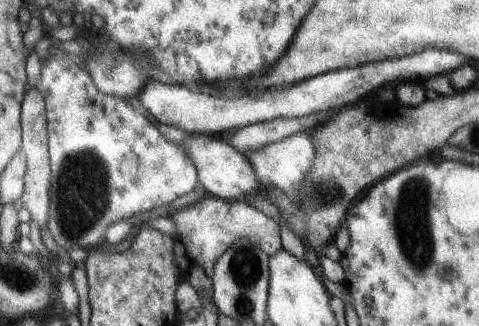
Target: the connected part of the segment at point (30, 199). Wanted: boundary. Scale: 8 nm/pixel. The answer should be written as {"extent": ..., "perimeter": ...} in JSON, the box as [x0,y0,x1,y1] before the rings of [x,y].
{"extent":[20,87,51,232],"perimeter":[[[27,87],[21,105],[21,136],[22,143],[20,151],[25,155],[27,170],[25,173],[25,184],[21,200],[24,207],[29,211],[32,219],[36,222],[41,232],[42,227],[47,227],[49,218],[49,187],[51,167],[48,153],[47,138],[47,115],[43,95],[38,88]]]}

